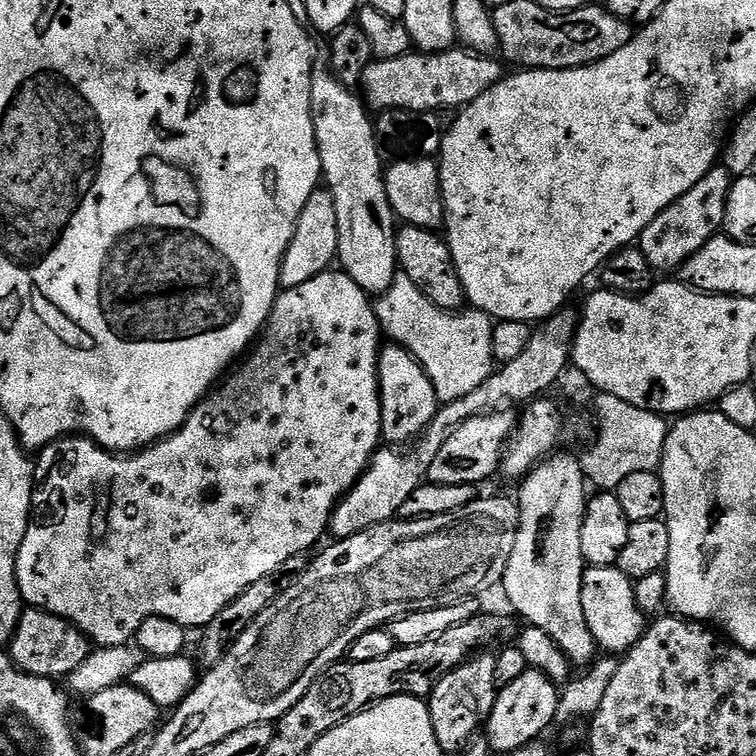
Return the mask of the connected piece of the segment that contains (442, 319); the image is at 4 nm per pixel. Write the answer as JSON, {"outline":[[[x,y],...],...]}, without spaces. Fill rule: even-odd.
{"outline":[[[397,274],[390,290],[375,301],[374,307],[383,335],[391,343],[405,348],[423,366],[430,382],[434,382],[434,390],[441,404],[474,394],[474,390],[478,390],[486,378],[493,376],[494,321],[486,313],[479,310],[443,312],[403,274]]]}

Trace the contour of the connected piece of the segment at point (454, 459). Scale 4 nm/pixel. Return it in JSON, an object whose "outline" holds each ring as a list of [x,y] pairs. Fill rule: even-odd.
{"outline":[[[515,411],[490,412],[462,422],[449,432],[442,442],[442,450],[438,450],[438,458],[430,462],[427,483],[442,486],[480,486],[483,480],[488,480],[495,472],[501,471],[505,447],[517,424],[518,416]]]}

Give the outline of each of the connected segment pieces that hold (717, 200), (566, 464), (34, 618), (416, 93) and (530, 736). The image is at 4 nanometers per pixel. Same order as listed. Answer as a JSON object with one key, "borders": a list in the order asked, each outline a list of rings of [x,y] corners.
{"borders":[[[[711,168],[706,178],[698,182],[698,186],[686,190],[678,202],[666,206],[666,210],[662,210],[662,214],[658,214],[658,218],[646,226],[639,238],[638,247],[642,254],[646,254],[646,262],[650,262],[653,270],[657,273],[668,272],[664,274],[675,273],[694,254],[698,254],[698,250],[702,250],[710,238],[717,236],[724,226],[726,198],[730,194],[733,179],[727,168]]],[[[553,454],[543,460],[533,472],[523,477],[519,485],[520,525],[518,538],[514,542],[514,554],[510,554],[510,562],[506,566],[506,574],[502,581],[502,589],[512,603],[511,611],[517,617],[528,620],[531,627],[546,630],[560,649],[567,654],[573,665],[588,666],[597,659],[596,639],[586,626],[586,614],[582,614],[582,578],[584,577],[584,555],[582,554],[582,526],[584,525],[584,509],[586,495],[584,486],[586,479],[581,468],[581,461],[575,456]]],[[[31,606],[25,607],[21,611],[16,633],[13,634],[10,641],[12,663],[24,672],[29,672],[31,676],[67,678],[74,670],[78,670],[78,666],[82,666],[82,662],[86,662],[89,651],[90,641],[88,637],[76,629],[70,621],[64,620],[52,612],[43,612],[41,608]]],[[[468,50],[456,51],[373,59],[366,66],[359,83],[359,87],[364,88],[362,96],[367,107],[372,110],[413,114],[445,110],[444,108],[459,110],[465,104],[474,102],[474,98],[486,94],[486,90],[493,88],[502,78],[499,59],[488,54],[473,54]]],[[[529,670],[523,672],[514,682],[503,685],[497,691],[494,710],[490,710],[486,725],[486,743],[493,753],[510,754],[514,750],[527,748],[529,744],[537,743],[540,735],[551,725],[555,725],[560,692],[557,685],[546,674]]]]}

